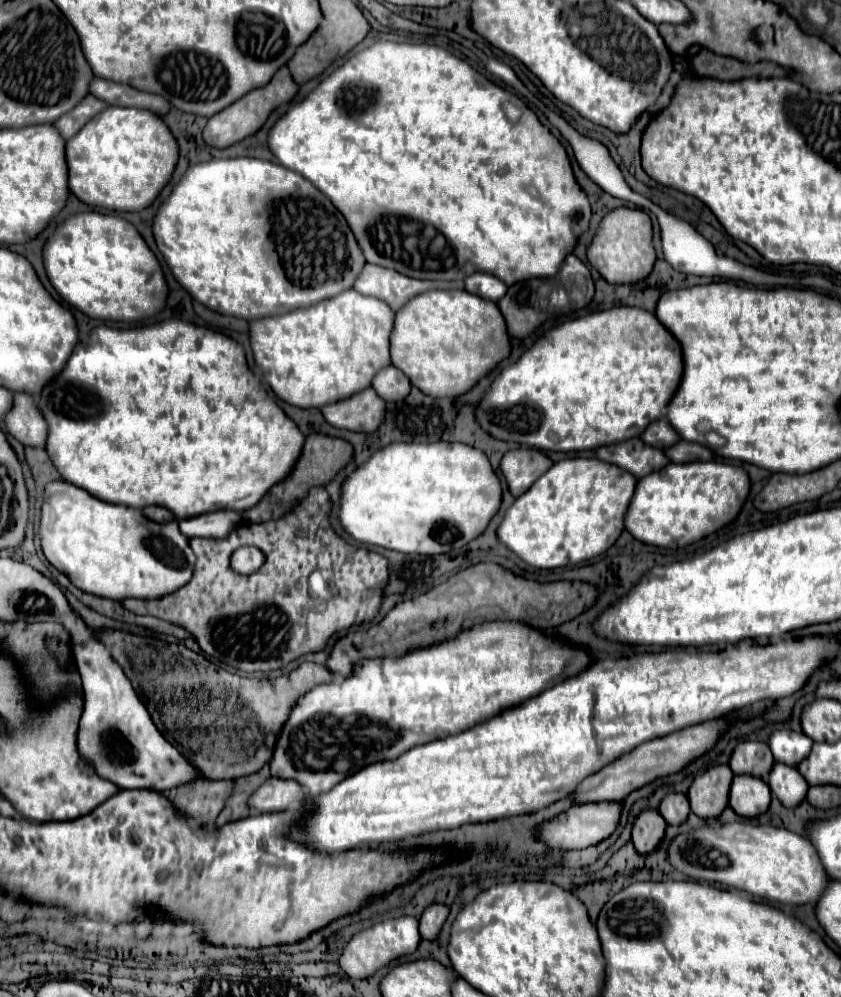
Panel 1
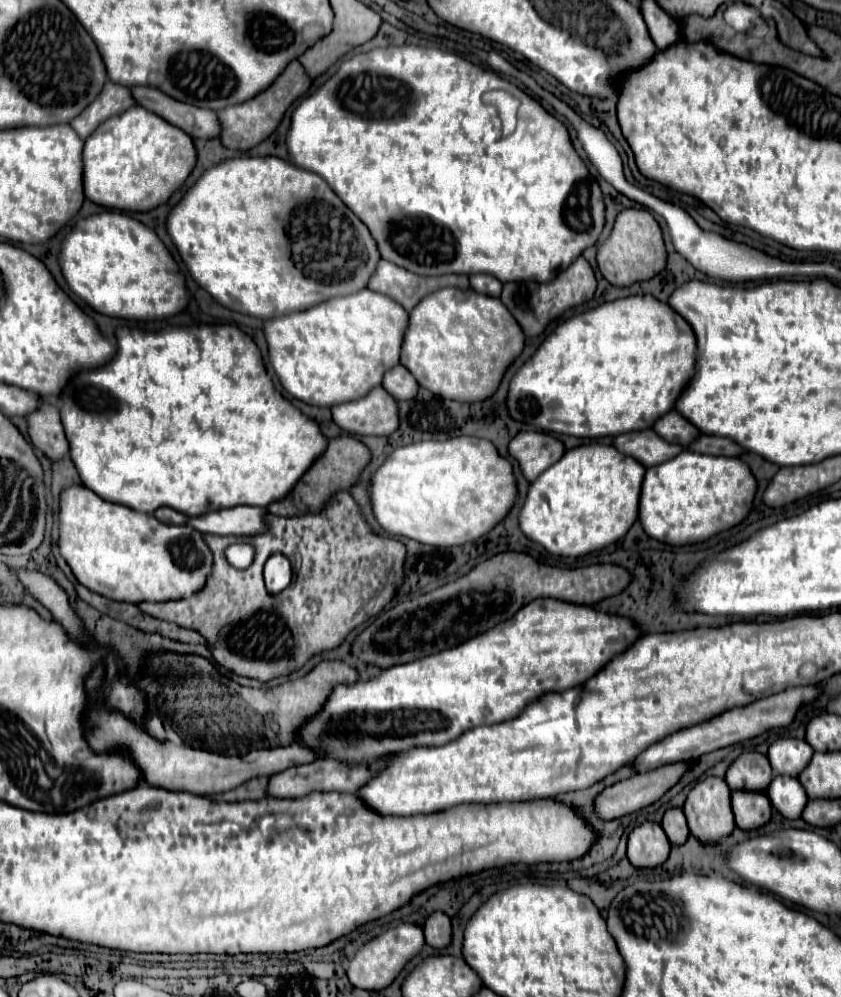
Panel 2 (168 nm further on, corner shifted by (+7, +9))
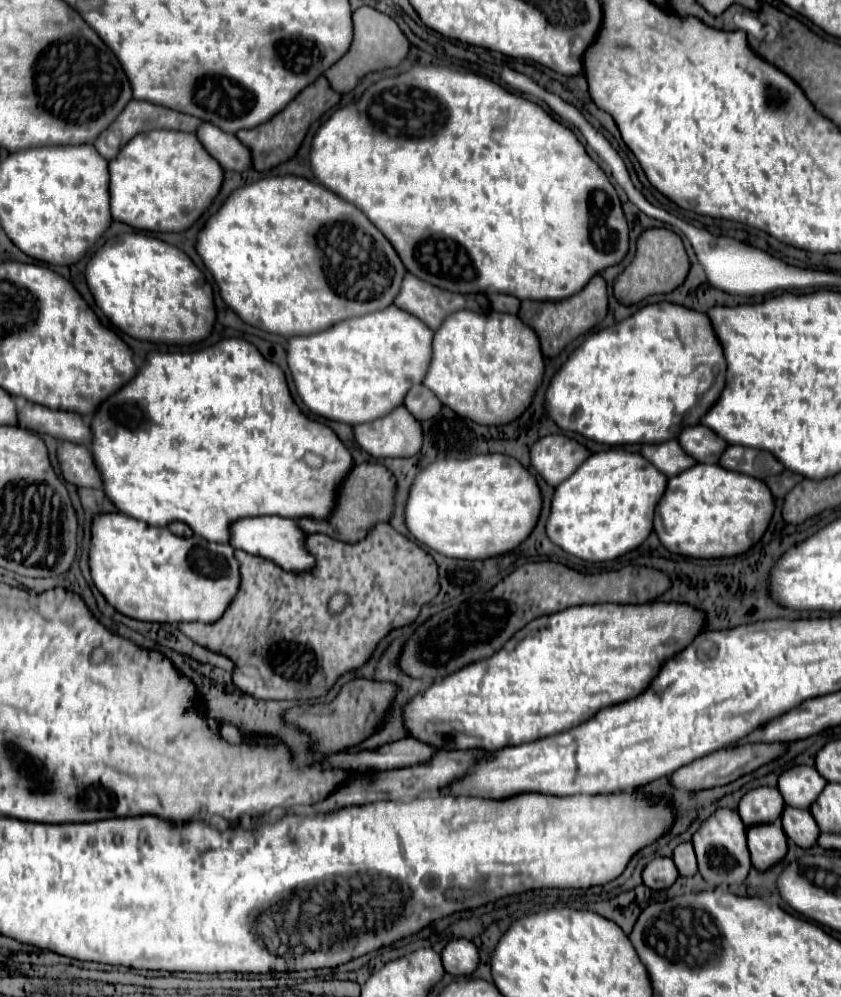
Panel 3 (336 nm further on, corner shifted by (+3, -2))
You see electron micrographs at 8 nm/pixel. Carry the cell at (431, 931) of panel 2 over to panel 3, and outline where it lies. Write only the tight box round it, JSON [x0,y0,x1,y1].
[441,939,479,977]

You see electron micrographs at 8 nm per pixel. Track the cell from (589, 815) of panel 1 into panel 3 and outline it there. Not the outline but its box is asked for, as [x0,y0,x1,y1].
[671,743,789,791]

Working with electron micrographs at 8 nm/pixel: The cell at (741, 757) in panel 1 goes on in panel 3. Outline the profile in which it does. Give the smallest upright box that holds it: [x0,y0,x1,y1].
[739,787,785,827]

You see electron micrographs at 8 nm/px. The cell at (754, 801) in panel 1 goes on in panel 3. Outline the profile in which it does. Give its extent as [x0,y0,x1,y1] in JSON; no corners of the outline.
[747,821,787,873]

